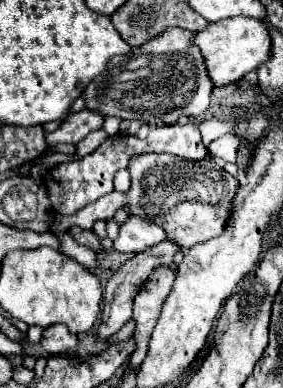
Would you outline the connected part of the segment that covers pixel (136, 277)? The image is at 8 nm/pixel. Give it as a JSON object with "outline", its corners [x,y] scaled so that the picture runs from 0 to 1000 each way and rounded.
{"outline":[[[583,619],[527,644],[505,644],[505,649],[484,649],[470,665],[456,665],[378,727],[378,742],[371,742],[371,768],[364,768],[364,809],[357,809],[357,840],[350,840],[350,876],[357,881],[378,881],[385,866],[413,861],[420,845],[463,820],[463,804],[470,804],[470,753],[484,747],[484,732],[498,732],[505,722],[527,716],[527,706],[555,691],[555,686],[604,686],[611,680],[611,660],[625,649],[640,649],[647,639],[633,629],[611,629],[604,619]]]}

